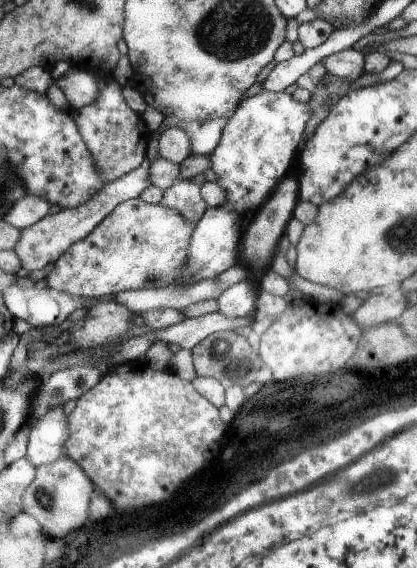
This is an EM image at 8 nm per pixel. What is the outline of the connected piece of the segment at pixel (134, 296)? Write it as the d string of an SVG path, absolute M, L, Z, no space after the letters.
M209 278L179 287L118 291L112 301L125 306L132 313L143 313L159 308L183 309L198 301L216 300L222 291L217 289L217 280Z

